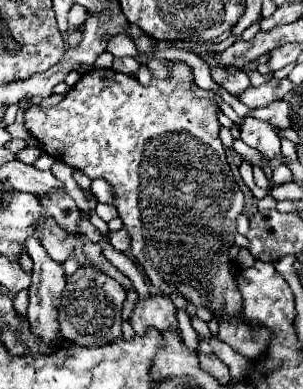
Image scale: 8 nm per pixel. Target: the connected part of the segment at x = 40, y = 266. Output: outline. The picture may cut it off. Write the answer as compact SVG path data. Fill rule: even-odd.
M31 236L31 240L27 240L27 254L33 260L33 284L29 288L29 308L27 308L27 318L31 322L31 328L35 334L39 334L47 344L63 338L59 332L59 320L57 320L57 306L61 300L61 292L65 288L65 272L63 272L63 264L55 264L55 260L51 260L47 256L47 252L43 252L43 246L39 244L39 240L35 240L35 236Z

